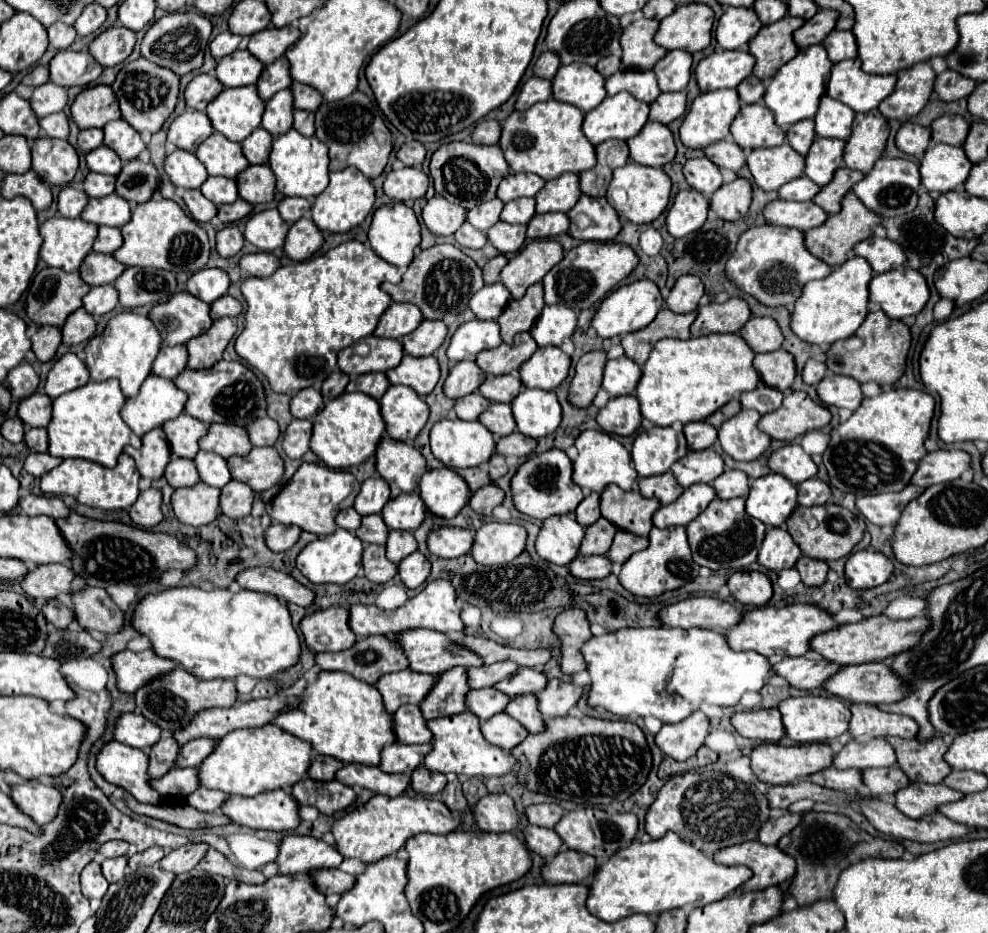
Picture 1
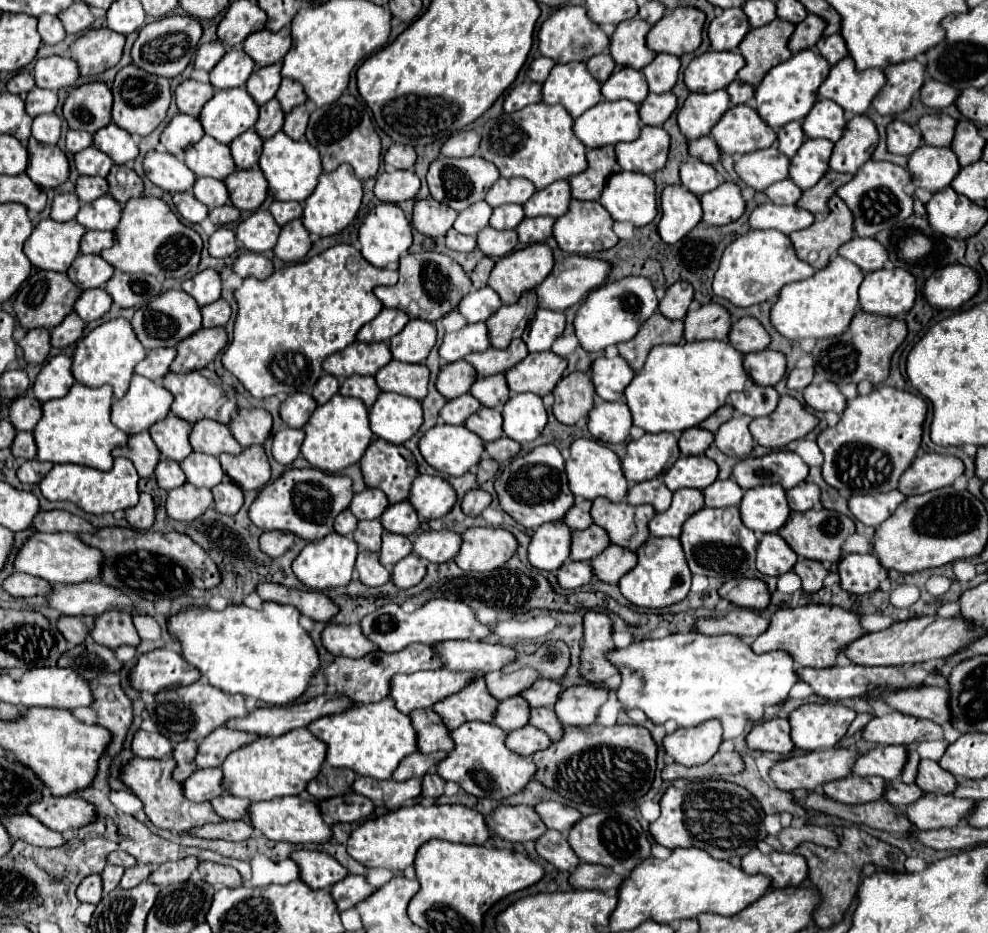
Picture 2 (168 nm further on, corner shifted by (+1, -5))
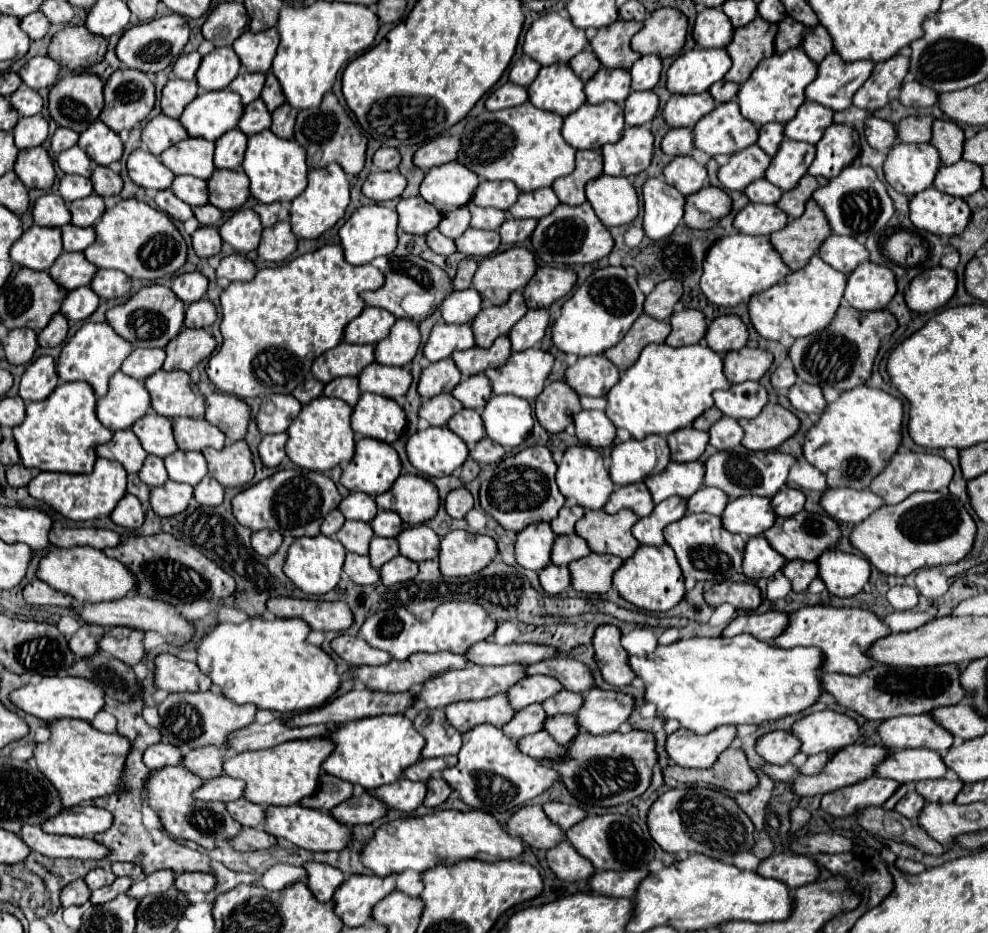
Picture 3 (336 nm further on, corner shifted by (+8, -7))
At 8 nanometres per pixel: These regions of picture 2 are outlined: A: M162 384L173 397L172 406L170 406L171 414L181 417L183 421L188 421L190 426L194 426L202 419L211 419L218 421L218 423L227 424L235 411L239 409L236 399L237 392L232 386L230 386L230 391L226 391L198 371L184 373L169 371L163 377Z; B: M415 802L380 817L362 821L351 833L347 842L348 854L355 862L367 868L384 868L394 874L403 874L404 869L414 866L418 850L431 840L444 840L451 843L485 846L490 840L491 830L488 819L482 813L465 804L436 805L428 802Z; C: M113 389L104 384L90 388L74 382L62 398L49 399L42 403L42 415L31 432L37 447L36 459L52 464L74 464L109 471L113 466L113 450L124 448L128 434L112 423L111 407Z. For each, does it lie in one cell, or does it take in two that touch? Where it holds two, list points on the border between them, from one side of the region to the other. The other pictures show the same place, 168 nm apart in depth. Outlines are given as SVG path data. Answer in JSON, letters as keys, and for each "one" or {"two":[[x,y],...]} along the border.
{"A":"one","B":"one","C":"one"}

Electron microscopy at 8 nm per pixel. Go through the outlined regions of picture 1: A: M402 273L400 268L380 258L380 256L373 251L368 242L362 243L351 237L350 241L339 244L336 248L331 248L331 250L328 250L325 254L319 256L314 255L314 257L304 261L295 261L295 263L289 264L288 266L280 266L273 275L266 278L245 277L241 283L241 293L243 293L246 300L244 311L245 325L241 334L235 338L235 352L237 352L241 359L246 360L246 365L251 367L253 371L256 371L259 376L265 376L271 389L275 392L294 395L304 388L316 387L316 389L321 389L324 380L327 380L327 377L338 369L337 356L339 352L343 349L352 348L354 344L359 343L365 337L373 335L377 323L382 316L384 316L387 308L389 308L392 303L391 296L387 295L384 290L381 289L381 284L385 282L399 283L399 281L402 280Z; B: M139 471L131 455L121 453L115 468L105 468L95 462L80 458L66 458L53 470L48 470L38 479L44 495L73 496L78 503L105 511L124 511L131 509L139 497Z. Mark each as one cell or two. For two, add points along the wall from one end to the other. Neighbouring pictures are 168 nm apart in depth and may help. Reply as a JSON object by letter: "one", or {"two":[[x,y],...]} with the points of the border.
{"A":"one","B":"one"}

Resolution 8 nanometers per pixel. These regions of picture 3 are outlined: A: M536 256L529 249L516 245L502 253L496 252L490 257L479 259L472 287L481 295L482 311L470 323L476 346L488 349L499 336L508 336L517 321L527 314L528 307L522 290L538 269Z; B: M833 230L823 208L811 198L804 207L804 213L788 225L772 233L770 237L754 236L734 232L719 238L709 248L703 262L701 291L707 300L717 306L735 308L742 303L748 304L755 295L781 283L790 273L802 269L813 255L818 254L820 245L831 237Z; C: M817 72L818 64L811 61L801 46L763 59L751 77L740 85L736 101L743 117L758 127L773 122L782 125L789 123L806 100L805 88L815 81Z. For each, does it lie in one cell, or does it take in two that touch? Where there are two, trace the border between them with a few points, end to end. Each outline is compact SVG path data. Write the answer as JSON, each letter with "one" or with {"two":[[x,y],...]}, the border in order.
{"A":{"two":[[521,291],[515,290],[503,304],[482,308]]},"B":{"two":[[770,237],[770,242],[784,264],[793,271]]},"C":"one"}

